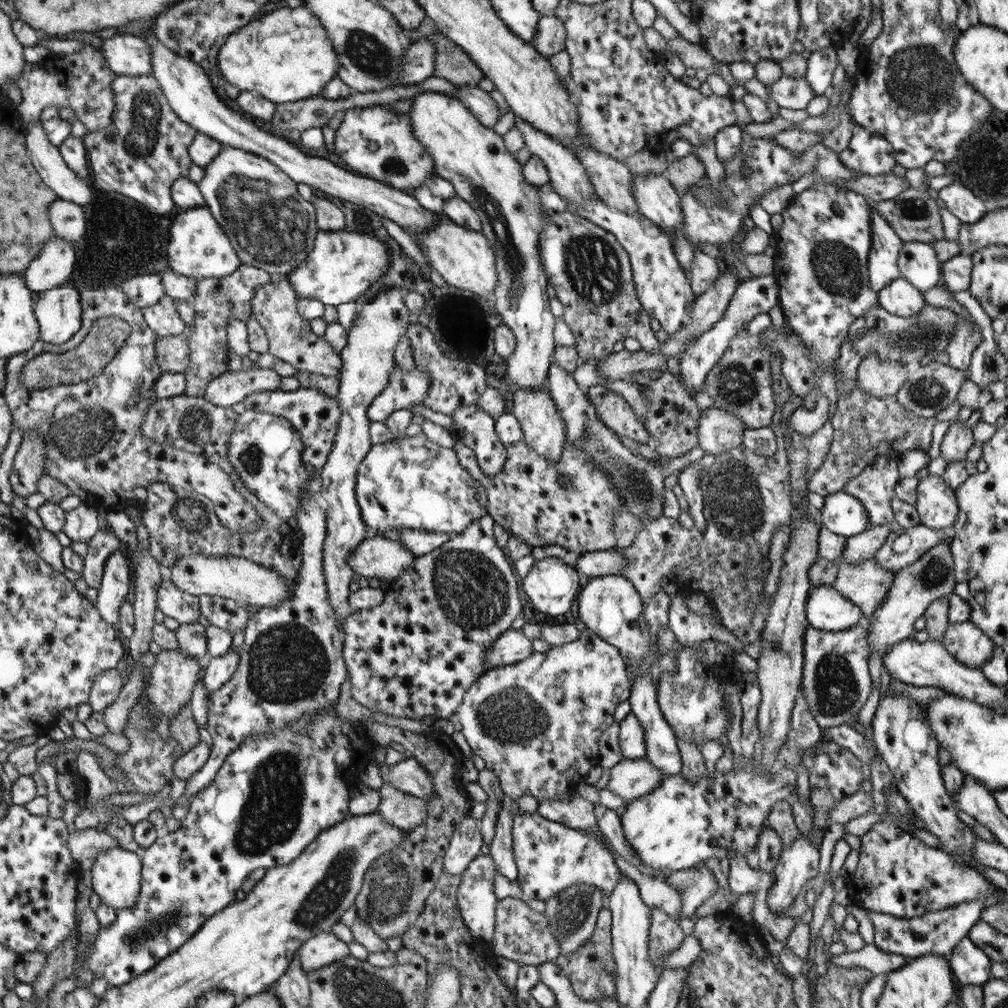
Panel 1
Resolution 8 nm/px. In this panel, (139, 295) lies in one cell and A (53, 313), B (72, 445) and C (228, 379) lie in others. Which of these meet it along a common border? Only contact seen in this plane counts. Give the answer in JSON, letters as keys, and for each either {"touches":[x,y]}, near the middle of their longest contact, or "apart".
{"A":"apart","B":{"touches":[129,300]},"C":"apart"}

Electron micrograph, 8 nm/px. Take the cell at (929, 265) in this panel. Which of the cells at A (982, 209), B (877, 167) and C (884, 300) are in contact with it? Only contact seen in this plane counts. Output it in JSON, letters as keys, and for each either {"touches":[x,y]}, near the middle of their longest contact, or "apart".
{"A":"apart","B":"apart","C":{"touches":[911,284]}}

